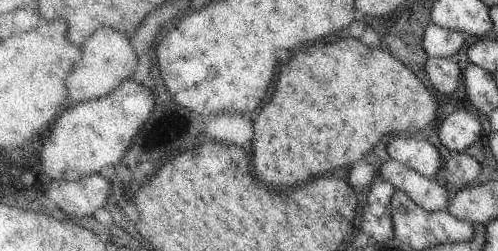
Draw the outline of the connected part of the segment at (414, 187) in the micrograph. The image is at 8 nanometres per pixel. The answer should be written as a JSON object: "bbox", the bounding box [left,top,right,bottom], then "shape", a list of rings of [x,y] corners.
{"bbox":[381,159,448,211],"shape":[[[391,159],[381,168],[381,179],[388,180],[398,189],[407,191],[420,207],[428,211],[446,210],[448,191],[434,181],[434,177],[422,175],[400,160]]]}

